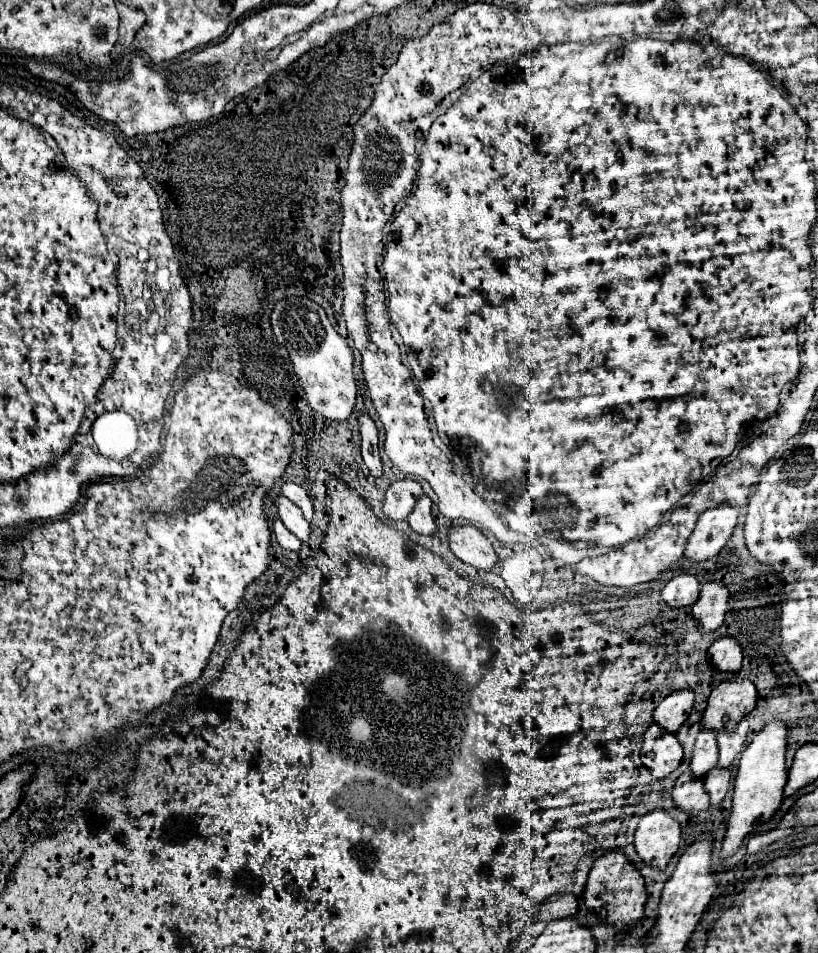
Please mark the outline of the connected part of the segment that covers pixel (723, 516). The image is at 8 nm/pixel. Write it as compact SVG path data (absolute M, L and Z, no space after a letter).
M723 502L715 508L705 510L697 524L693 534L689 536L685 558L689 560L707 560L715 556L729 540L735 524L737 524L739 510L731 506L729 502Z

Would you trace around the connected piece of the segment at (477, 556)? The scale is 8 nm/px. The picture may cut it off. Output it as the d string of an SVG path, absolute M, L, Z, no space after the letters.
M453 526L447 532L451 552L465 564L481 570L491 570L497 562L497 554L491 542L475 526Z

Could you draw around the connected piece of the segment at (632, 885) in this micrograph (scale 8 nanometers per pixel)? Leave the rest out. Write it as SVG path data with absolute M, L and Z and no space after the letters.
M619 848L605 850L603 856L599 856L593 862L593 868L589 870L583 898L585 898L585 904L589 910L599 912L601 916L607 914L609 922L613 922L619 930L627 930L643 916L643 908L645 908L645 900L647 900L645 880L641 876L641 872L635 868L635 864L625 856L623 850L619 850Z

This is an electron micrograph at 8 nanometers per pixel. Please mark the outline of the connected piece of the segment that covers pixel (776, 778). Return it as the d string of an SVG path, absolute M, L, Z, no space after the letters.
M767 720L765 728L757 732L751 744L741 752L739 772L735 778L733 792L733 812L727 824L727 834L723 838L721 856L727 858L737 852L743 842L743 836L753 832L753 824L761 820L769 820L783 800L783 788L787 784L787 768L785 768L785 752L787 752L787 736L789 726L783 720Z

